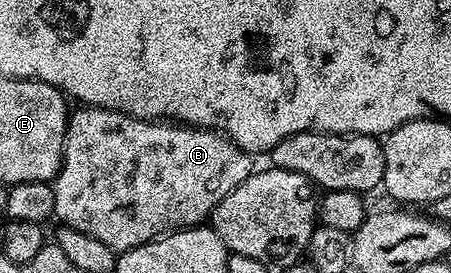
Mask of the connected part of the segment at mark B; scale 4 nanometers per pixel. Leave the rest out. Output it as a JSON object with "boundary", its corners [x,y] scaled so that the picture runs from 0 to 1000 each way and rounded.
{"boundary":[[[173,388],[155,418],[149,487],[144,491],[144,542],[135,579],[135,623],[126,634],[126,652],[115,659],[118,703],[122,707],[122,766],[118,769],[129,821],[166,839],[175,853],[193,853],[193,868],[213,868],[217,883],[228,883],[228,897],[246,897],[246,912],[262,927],[288,919],[319,890],[333,890],[337,875],[350,872],[373,850],[435,832],[452,821],[470,791],[477,751],[512,707],[565,623],[563,571],[543,553],[530,531],[521,531],[506,495],[479,473],[448,473],[417,458],[395,458],[384,443],[341,443],[337,436],[302,436],[288,421],[277,421],[271,407],[248,407],[226,392]]]}

